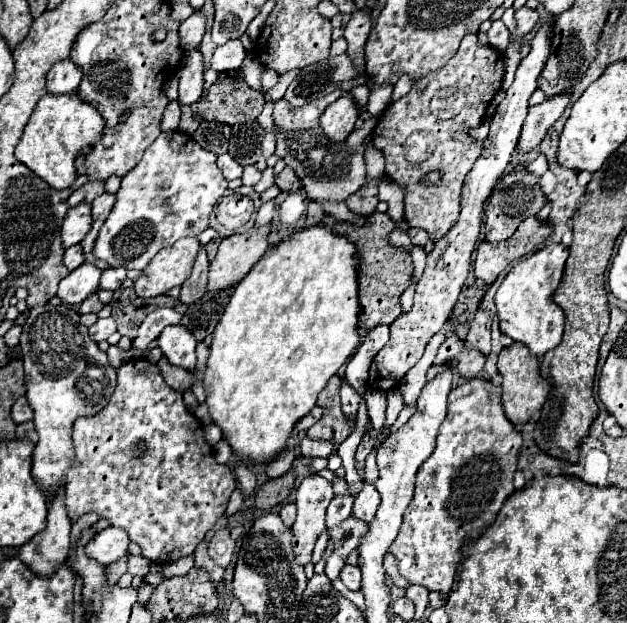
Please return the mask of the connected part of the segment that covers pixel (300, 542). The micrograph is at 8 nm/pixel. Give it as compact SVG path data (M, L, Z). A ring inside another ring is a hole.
M318 475L306 477L296 491L298 515L292 525L292 545L296 561L302 567L310 563L316 539L322 531L326 531L324 517L332 497L332 483Z

